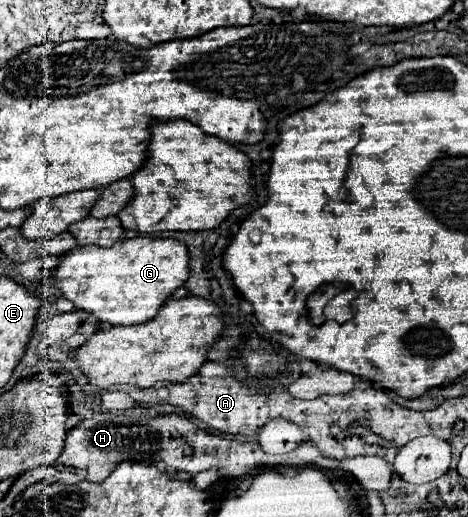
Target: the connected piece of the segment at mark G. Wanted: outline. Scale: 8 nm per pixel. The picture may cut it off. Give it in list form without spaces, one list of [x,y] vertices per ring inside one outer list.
[[[124,238],[114,242],[110,248],[100,246],[76,246],[70,252],[58,256],[60,264],[52,270],[54,288],[68,298],[76,310],[84,310],[96,316],[102,324],[130,326],[154,318],[166,298],[188,280],[188,250],[182,242],[172,238]]]

